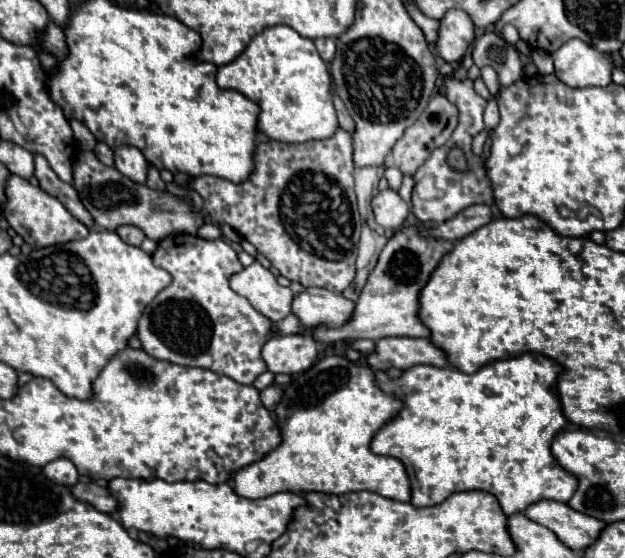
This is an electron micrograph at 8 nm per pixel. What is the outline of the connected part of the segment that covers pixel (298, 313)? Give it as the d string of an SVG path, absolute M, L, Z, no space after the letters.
M307 287L293 297L293 315L305 325L329 325L341 327L349 321L355 303L345 299L339 293L321 289L321 287Z

